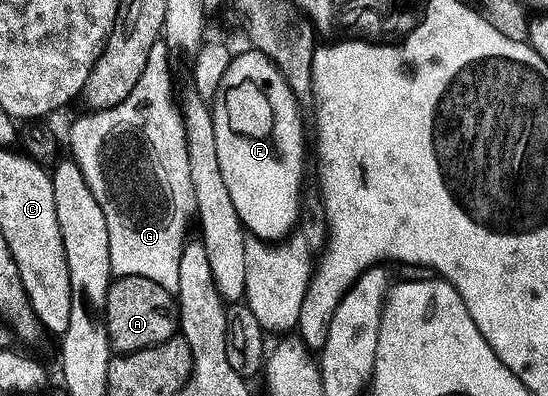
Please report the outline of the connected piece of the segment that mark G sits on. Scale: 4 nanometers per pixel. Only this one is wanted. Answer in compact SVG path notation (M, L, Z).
M159 41L155 44L155 48L151 48L151 60L147 64L147 72L143 72L143 80L139 80L139 88L135 88L135 92L131 92L131 96L123 104L119 104L110 110L98 110L96 112L86 113L86 118L81 118L73 126L73 135L70 136L69 142L73 145L73 154L71 154L72 161L79 164L79 168L83 172L83 176L87 176L87 184L91 188L91 192L95 192L95 200L99 200L99 208L103 208L103 216L107 216L107 232L111 240L111 264L113 265L113 272L117 278L130 278L131 276L143 276L147 280L155 280L155 284L159 284L163 288L176 292L179 288L179 264L181 263L181 254L184 252L187 245L187 237L185 238L185 229L189 226L189 218L191 222L191 215L196 211L197 201L195 200L195 188L191 184L191 160L189 159L189 149L187 148L187 140L185 139L185 121L183 119L182 111L173 103L173 66L169 63L171 51L164 41Z

